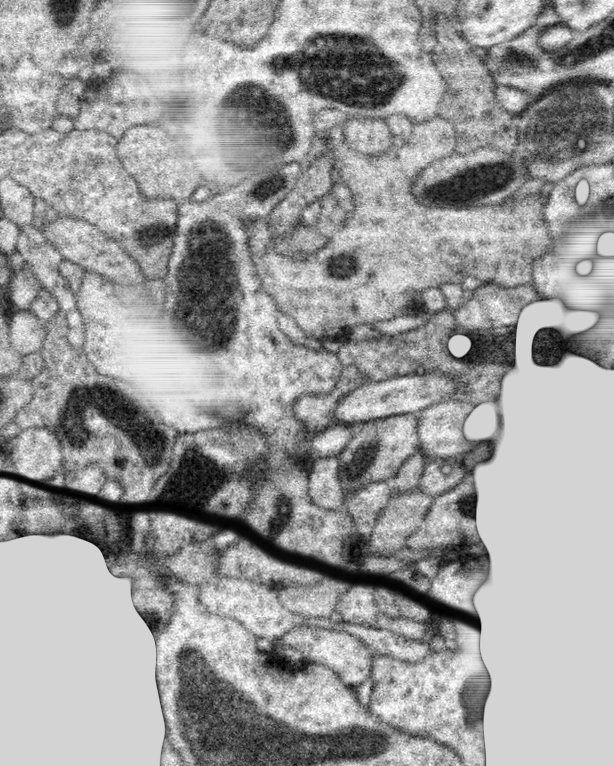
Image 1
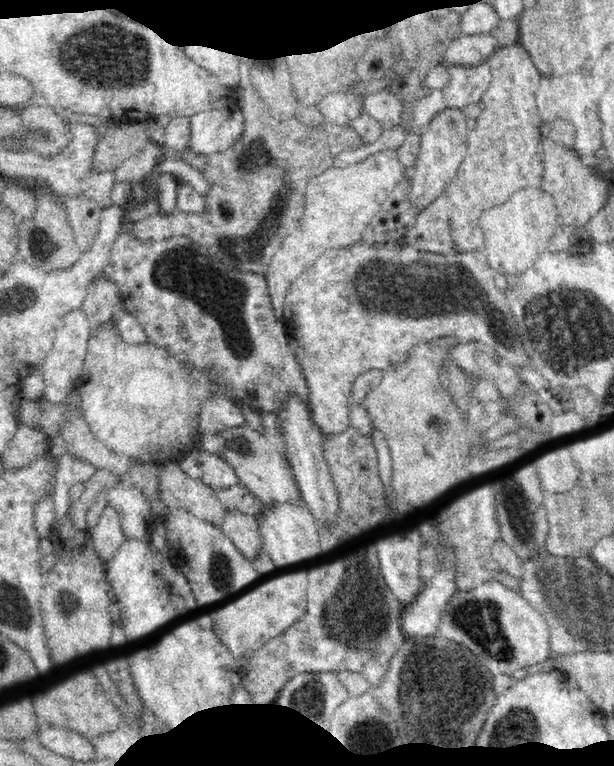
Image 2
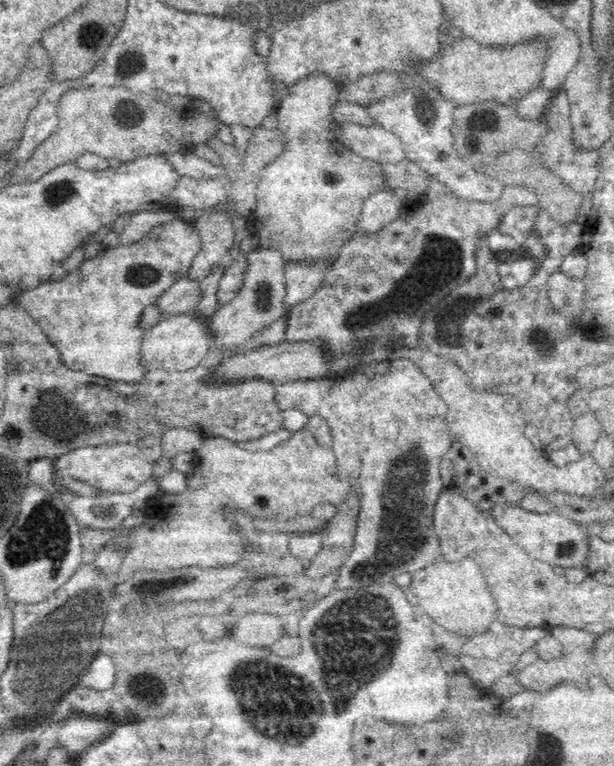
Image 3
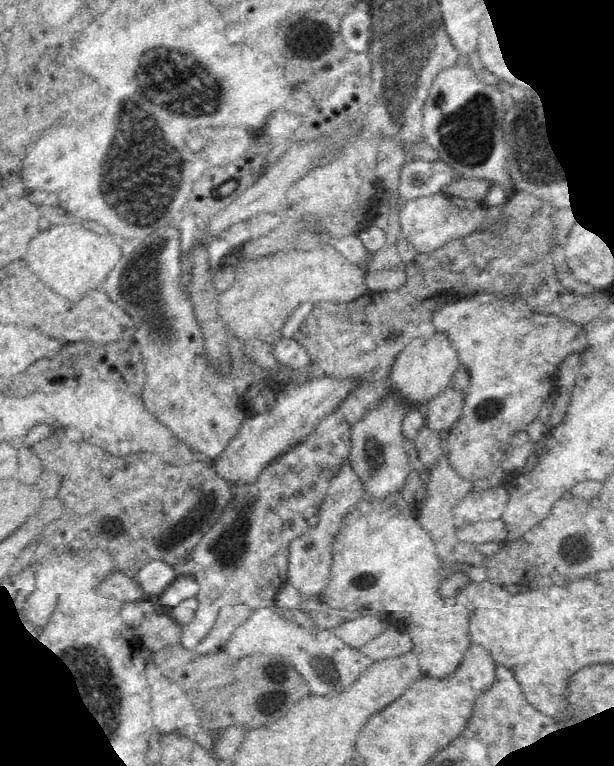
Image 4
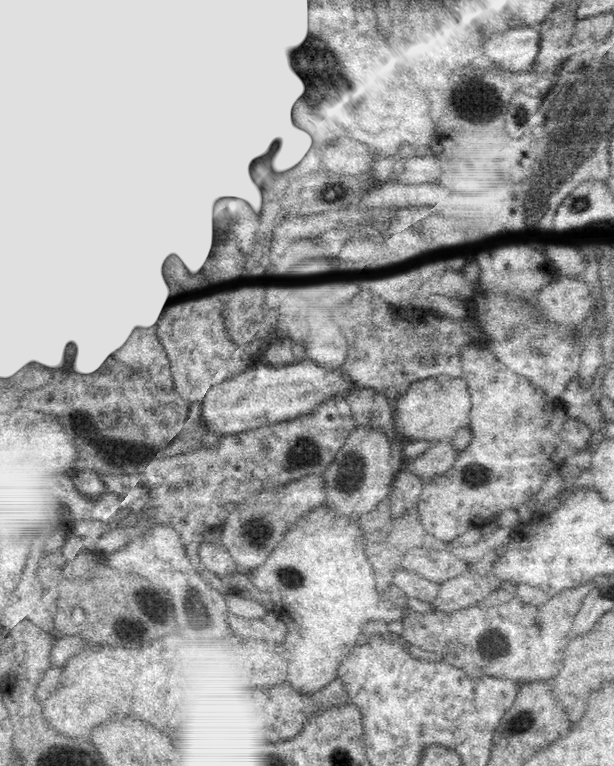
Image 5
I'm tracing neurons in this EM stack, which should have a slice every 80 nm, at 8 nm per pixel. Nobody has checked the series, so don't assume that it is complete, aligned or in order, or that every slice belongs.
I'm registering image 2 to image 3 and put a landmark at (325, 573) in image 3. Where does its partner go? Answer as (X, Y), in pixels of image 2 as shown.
(503, 367)

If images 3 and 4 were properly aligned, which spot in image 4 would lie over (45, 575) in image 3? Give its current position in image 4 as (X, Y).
(447, 94)

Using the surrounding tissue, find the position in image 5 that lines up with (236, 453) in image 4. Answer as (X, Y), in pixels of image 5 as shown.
(233, 393)

